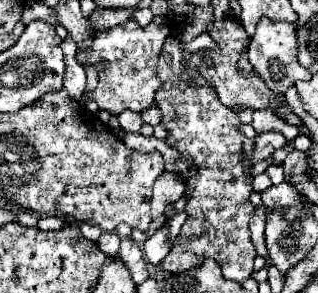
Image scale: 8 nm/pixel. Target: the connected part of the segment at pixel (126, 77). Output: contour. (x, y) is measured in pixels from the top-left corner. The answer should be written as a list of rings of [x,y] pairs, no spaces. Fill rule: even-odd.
[[[167,16],[155,18],[145,28],[141,28],[135,20],[127,20],[113,28],[95,32],[91,48],[77,50],[75,58],[81,66],[93,66],[99,74],[99,82],[97,88],[91,92],[91,98],[87,98],[85,94],[79,103],[85,106],[89,100],[93,100],[101,110],[107,110],[115,116],[119,116],[123,110],[143,112],[147,106],[151,106],[155,102],[155,92],[163,86],[163,82],[157,76],[157,56],[169,32],[171,24]]]

